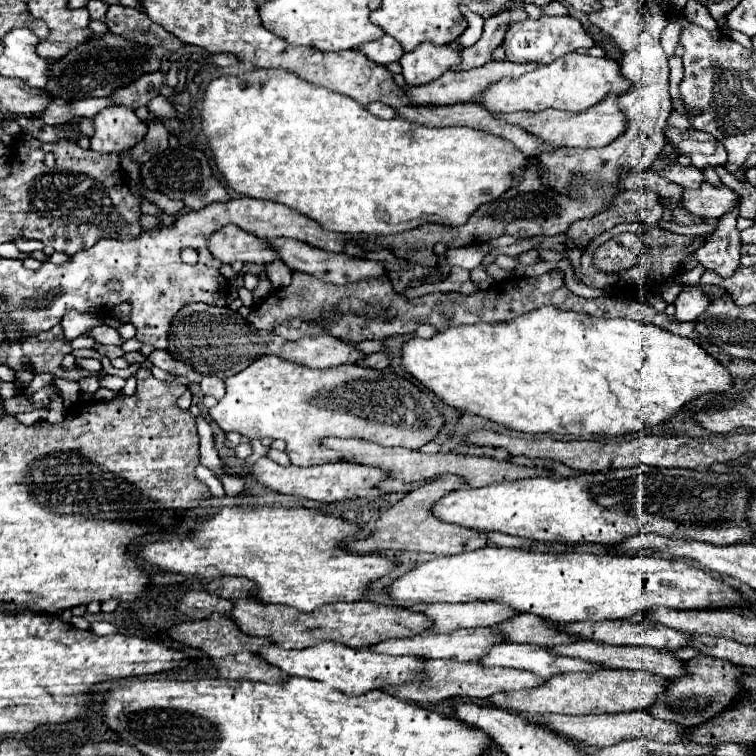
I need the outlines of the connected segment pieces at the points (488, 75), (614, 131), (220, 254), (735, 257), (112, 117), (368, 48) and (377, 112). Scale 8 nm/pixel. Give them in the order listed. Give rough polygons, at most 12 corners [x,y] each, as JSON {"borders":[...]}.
{"borders":[[[488,62],[470,72],[444,72],[406,86],[414,104],[474,100],[502,78],[520,78],[538,62]],[[618,98],[584,112],[494,114],[550,146],[602,148],[626,130]],[[234,224],[212,234],[210,252],[224,264],[268,264],[278,254]],[[738,210],[724,214],[696,260],[722,278],[740,266]],[[126,106],[94,116],[90,148],[122,154],[148,126]],[[382,36],[358,48],[372,62],[388,66],[404,54],[398,40]],[[372,102],[368,106],[374,116],[378,118],[396,118],[396,110]]]}

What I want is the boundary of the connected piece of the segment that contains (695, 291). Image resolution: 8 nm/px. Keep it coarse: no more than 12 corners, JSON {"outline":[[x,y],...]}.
{"outline":[[699,288],[680,292],[674,300],[676,320],[698,318],[711,300]]}

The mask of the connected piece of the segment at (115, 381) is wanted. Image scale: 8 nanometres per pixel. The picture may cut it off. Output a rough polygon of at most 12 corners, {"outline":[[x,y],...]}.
{"outline":[[104,374],[100,378],[100,388],[122,390],[124,378]]}

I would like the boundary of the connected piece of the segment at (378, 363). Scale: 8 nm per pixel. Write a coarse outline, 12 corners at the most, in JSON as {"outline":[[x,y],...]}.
{"outline":[[386,352],[370,354],[362,366],[384,370],[390,368],[390,356]]}

